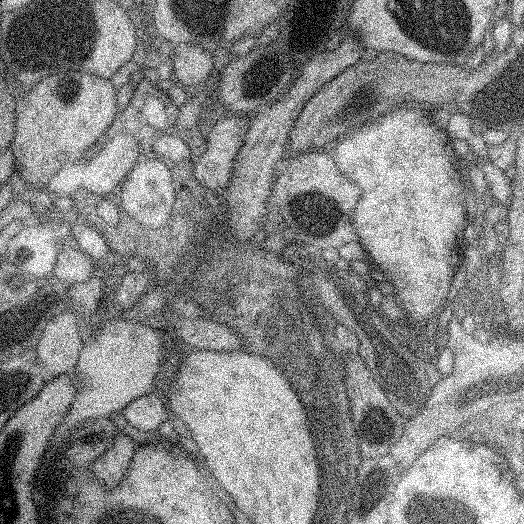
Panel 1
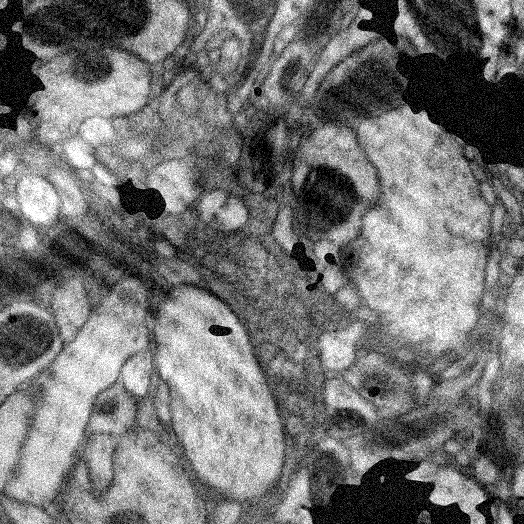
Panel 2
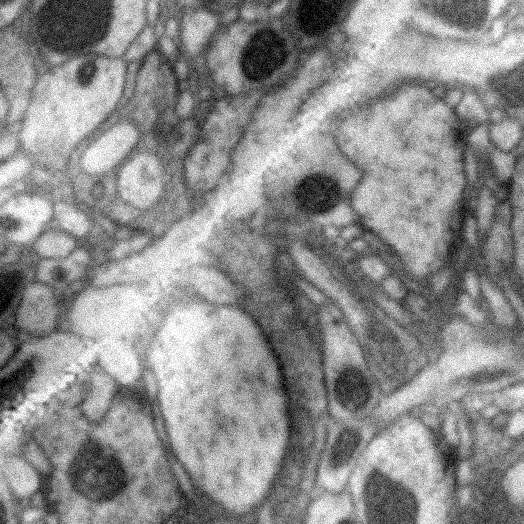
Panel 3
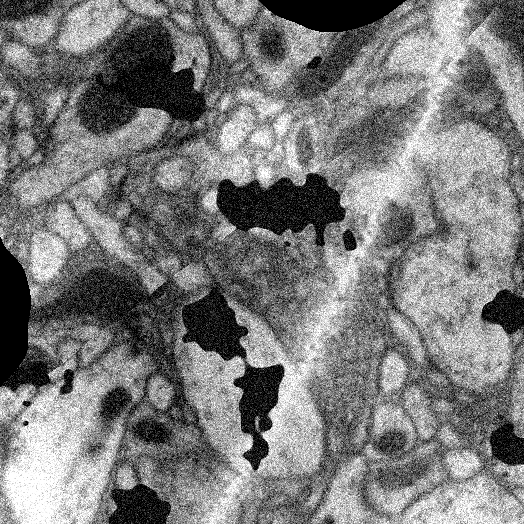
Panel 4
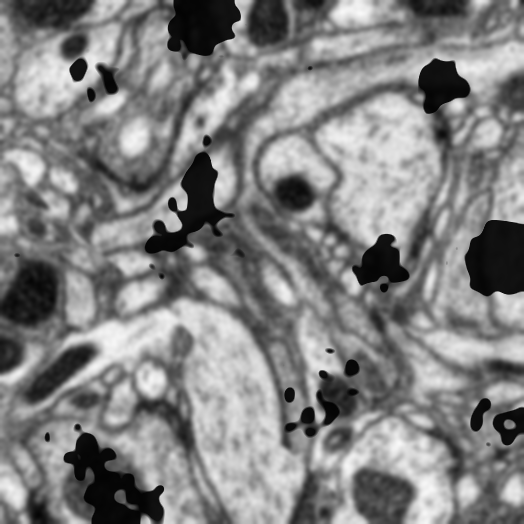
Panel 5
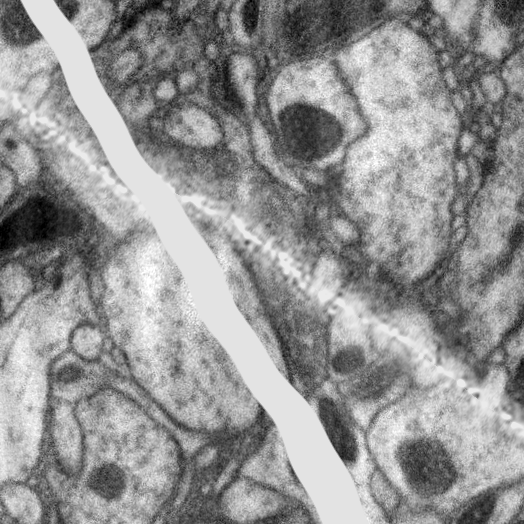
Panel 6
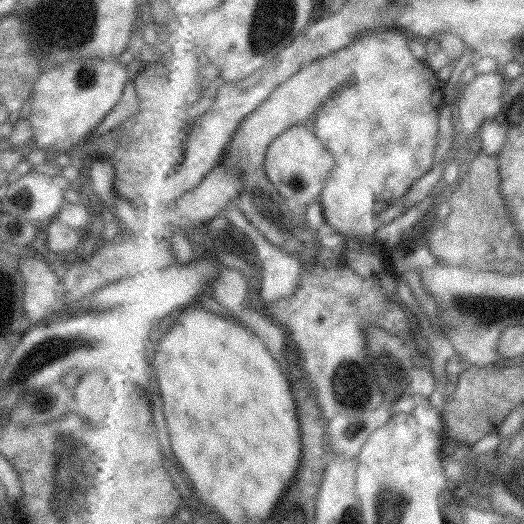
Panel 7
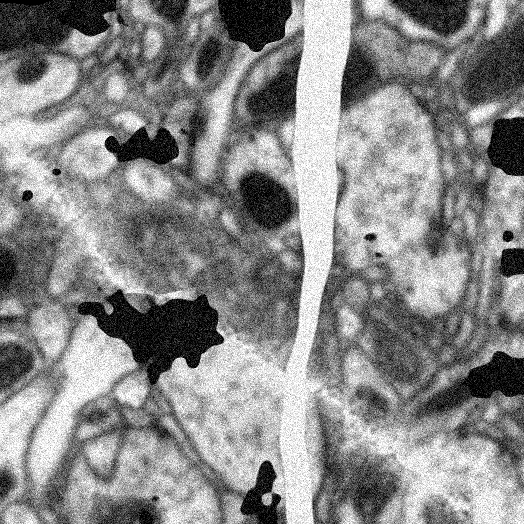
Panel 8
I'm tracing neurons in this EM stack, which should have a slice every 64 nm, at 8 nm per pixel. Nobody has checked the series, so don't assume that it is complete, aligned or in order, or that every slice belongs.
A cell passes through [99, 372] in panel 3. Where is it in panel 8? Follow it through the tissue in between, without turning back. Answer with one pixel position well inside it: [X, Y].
[100, 450]

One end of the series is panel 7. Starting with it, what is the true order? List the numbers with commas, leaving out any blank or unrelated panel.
7, 5, 3, 1, 8, 2, 6, 4

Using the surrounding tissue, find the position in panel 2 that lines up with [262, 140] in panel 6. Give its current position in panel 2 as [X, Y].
[284, 212]

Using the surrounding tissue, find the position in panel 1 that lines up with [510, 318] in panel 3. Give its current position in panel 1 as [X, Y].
[505, 331]

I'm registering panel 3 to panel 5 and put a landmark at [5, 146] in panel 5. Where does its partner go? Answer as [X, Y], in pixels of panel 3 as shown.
[15, 193]

